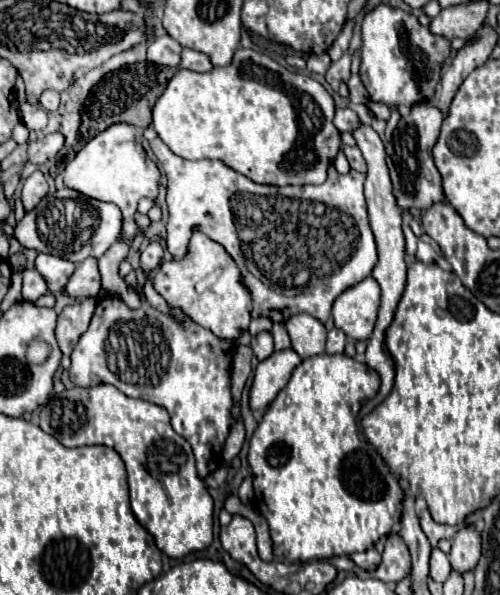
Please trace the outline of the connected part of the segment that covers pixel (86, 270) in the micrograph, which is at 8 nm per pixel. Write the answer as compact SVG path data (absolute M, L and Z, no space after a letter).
M86 258L80 262L72 274L72 278L66 284L66 292L74 298L94 298L100 292L100 272L98 272L98 260Z

